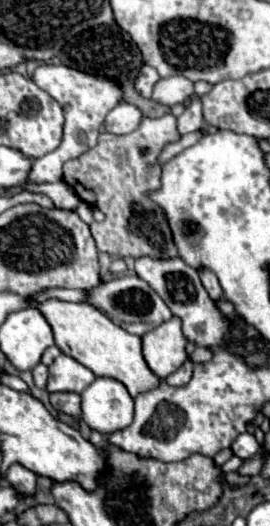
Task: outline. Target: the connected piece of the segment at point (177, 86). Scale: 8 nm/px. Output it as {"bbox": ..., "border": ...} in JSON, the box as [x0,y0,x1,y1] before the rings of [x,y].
{"bbox":[152,76,194,106],"border":[[[170,76],[170,78],[158,80],[152,94],[156,102],[166,104],[166,106],[182,104],[190,96],[194,96],[194,82],[186,80],[184,76],[174,76],[174,78]]]}

